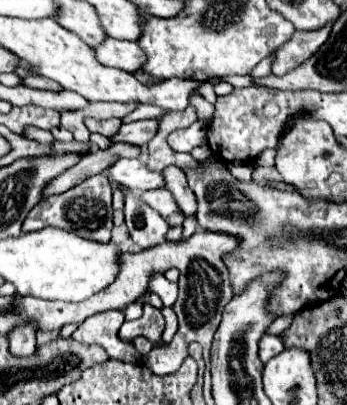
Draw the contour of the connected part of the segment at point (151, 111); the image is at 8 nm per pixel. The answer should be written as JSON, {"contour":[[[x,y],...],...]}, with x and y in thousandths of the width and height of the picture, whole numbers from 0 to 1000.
{"contour":[[[398,259],[380,279],[369,281],[352,294],[352,304],[375,304],[392,299],[392,294],[450,294],[461,289],[461,264],[438,264],[438,259]]]}

